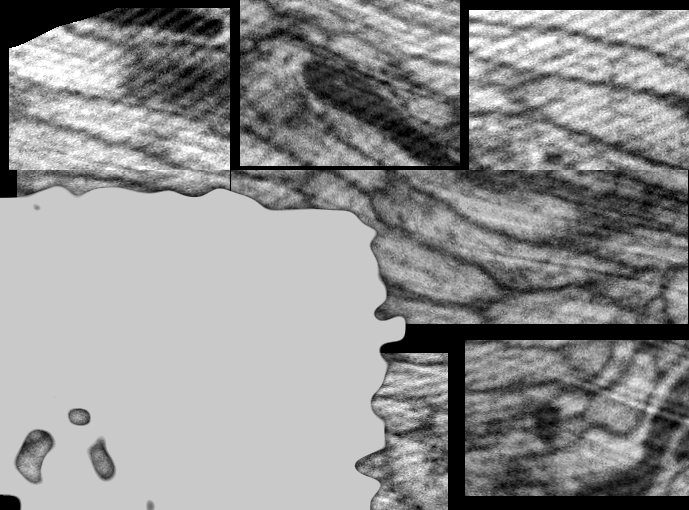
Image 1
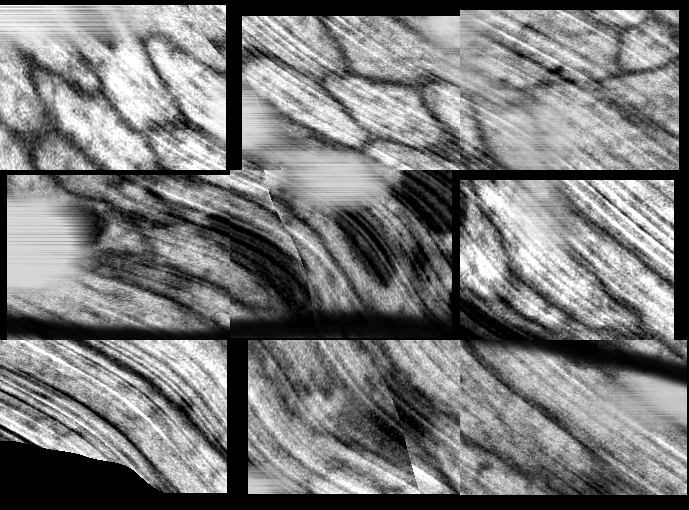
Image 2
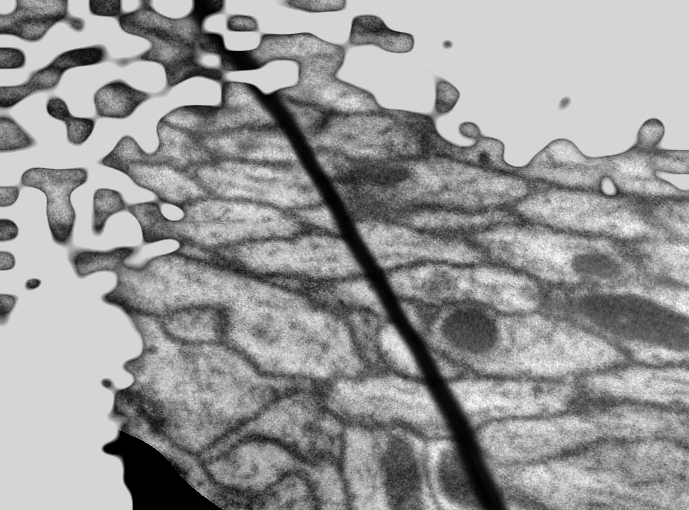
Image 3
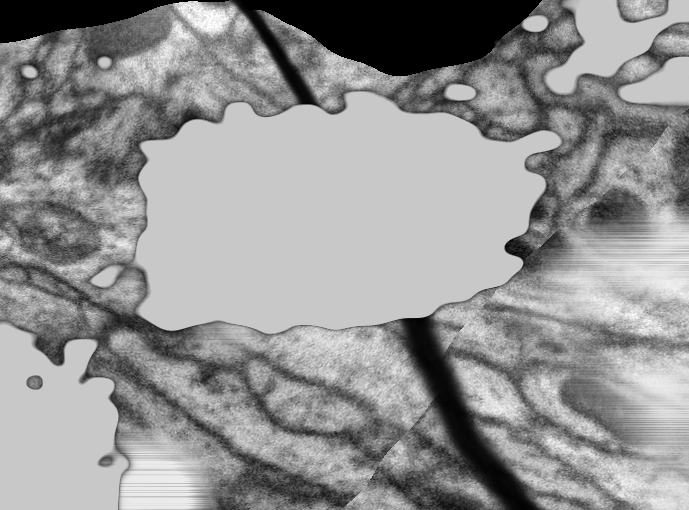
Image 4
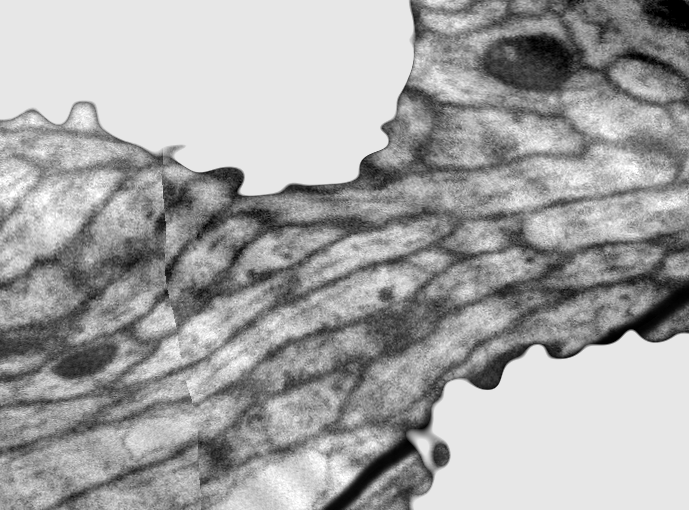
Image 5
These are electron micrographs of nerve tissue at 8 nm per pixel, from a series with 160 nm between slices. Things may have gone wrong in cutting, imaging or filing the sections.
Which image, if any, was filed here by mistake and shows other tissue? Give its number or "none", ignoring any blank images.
none

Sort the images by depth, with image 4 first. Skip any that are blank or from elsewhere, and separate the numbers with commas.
4, 1, 5, 3, 2

